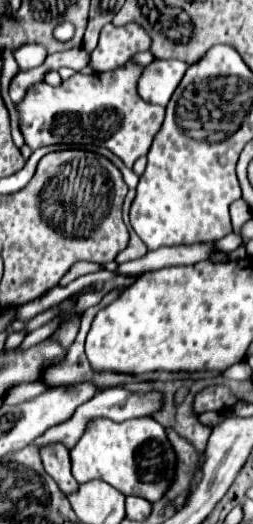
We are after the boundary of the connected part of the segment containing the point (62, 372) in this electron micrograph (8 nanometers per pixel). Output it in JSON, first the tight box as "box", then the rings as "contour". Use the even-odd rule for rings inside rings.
{"box":[45,292,123,388],"contour":[[[109,292],[97,306],[89,308],[83,312],[81,316],[81,324],[79,324],[79,332],[77,332],[77,338],[75,342],[71,344],[69,348],[69,354],[67,354],[67,360],[63,360],[63,364],[59,364],[57,368],[51,368],[47,370],[45,374],[45,384],[67,384],[67,382],[79,382],[79,380],[91,380],[95,384],[99,384],[101,388],[107,388],[107,386],[116,386],[123,384],[115,384],[111,378],[107,376],[99,376],[99,372],[95,372],[85,356],[85,350],[83,350],[83,344],[85,344],[85,336],[89,332],[89,326],[91,326],[91,320],[95,318],[95,314],[99,312],[99,308],[105,308],[107,304],[111,304],[115,298],[119,296],[119,292]]]}

